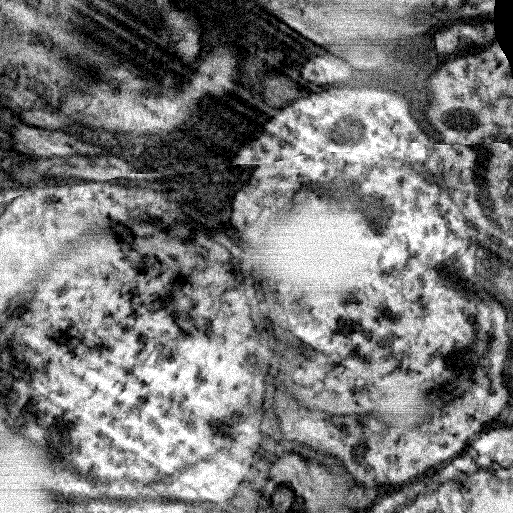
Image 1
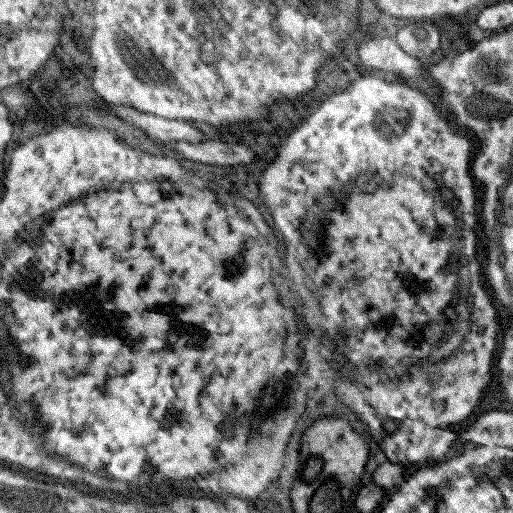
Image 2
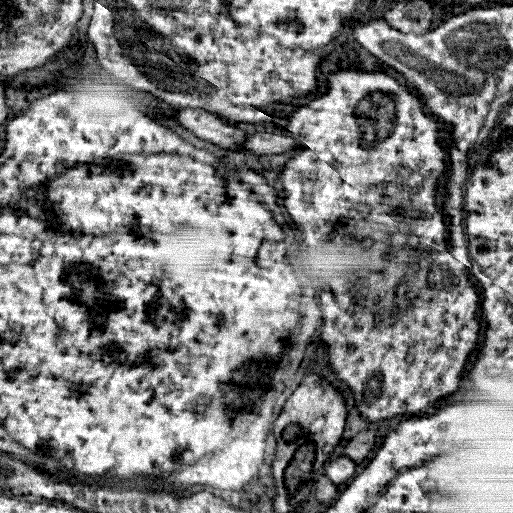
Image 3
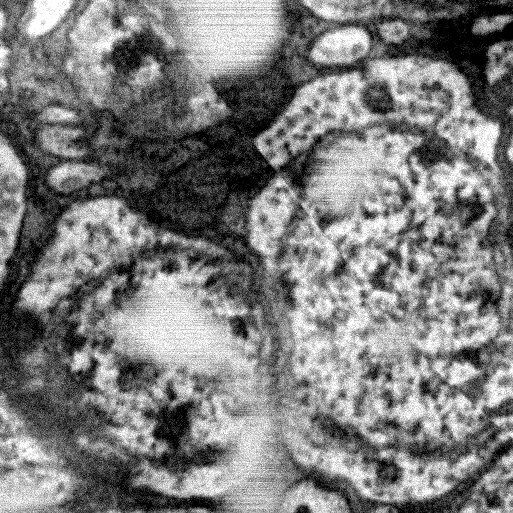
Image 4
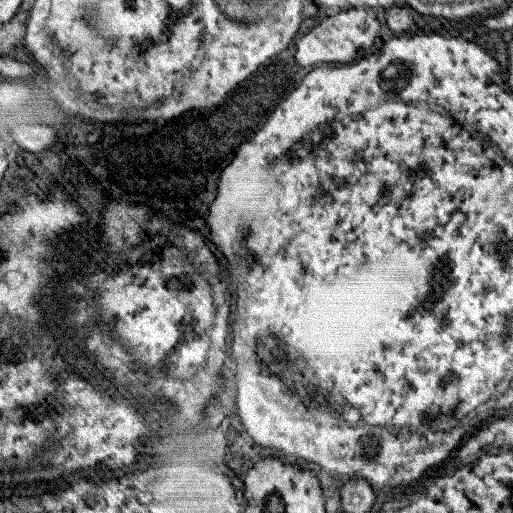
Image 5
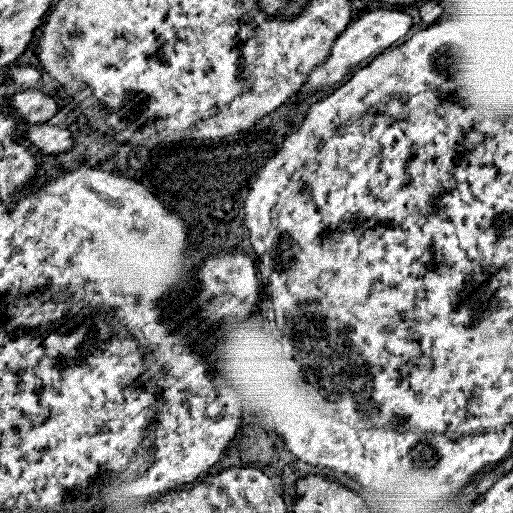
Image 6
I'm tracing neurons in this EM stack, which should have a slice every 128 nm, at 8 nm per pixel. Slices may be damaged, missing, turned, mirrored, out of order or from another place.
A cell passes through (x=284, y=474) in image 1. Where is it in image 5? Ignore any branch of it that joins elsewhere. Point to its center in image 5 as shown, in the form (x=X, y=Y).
(x=300, y=490)

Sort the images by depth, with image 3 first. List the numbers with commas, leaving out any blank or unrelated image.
3, 2, 1, 4, 5, 6

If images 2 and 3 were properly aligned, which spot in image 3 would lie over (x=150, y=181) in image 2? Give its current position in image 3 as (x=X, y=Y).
(x=155, y=164)

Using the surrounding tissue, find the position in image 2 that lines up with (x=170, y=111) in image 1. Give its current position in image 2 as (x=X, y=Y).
(x=216, y=85)

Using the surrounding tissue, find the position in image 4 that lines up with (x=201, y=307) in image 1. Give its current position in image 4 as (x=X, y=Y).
(x=227, y=316)

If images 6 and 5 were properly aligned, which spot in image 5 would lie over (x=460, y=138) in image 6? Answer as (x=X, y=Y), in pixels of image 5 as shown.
(x=421, y=145)

